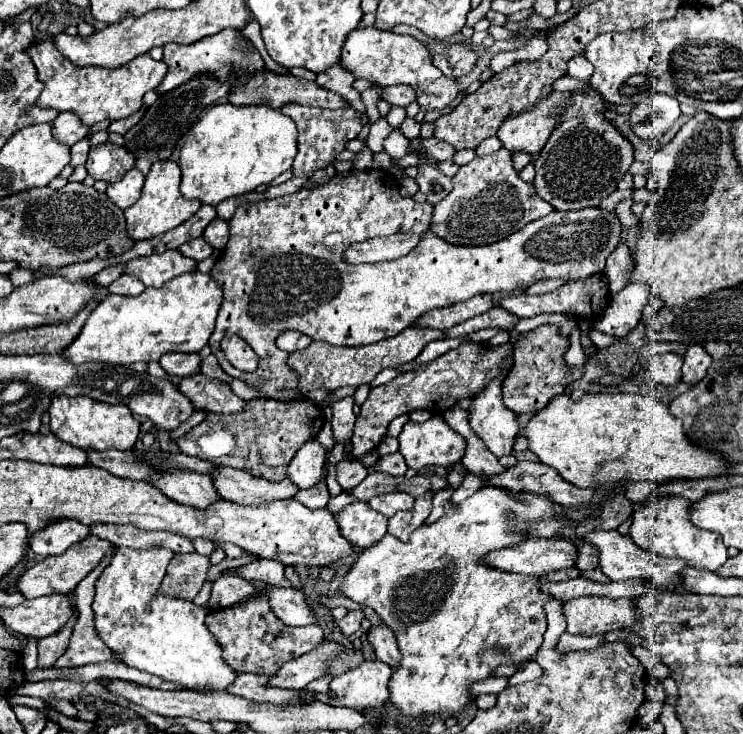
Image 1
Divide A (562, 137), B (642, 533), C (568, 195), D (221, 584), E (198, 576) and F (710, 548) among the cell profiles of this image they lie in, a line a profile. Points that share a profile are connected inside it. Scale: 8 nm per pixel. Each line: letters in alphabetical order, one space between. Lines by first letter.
A C
B F
D
E

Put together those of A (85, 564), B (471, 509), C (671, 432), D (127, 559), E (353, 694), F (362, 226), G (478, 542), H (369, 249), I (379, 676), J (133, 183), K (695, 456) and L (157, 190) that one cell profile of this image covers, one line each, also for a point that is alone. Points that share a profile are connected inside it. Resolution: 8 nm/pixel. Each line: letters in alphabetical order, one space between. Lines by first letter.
A
B G
C K
D
E I
F
H
J
L

